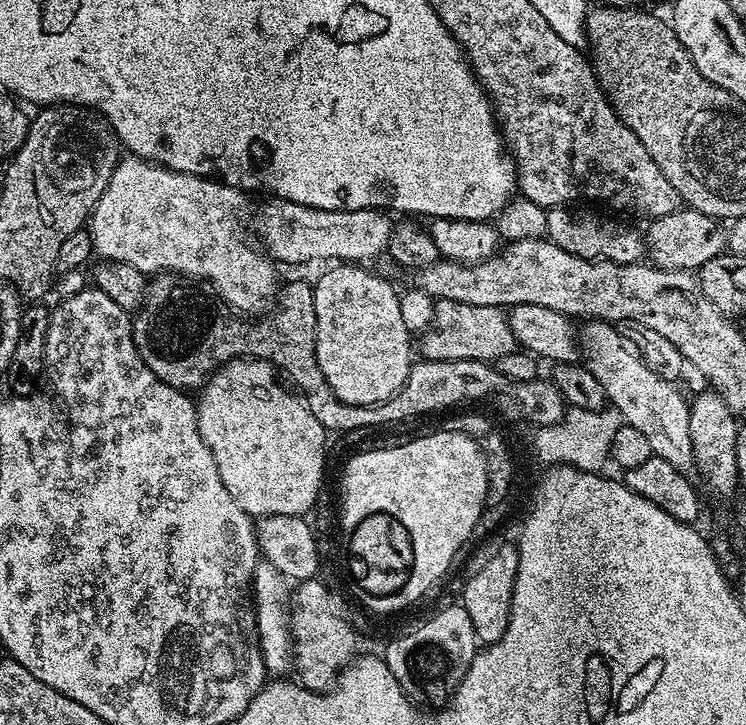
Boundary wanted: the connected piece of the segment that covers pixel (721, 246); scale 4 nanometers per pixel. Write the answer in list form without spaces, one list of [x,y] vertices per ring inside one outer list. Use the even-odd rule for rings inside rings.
[[[681,206],[670,214],[657,216],[646,228],[646,256],[657,268],[686,272],[698,270],[710,258],[721,255],[726,248],[726,232],[721,221],[698,210]],[[721,228],[721,229],[720,229]]]

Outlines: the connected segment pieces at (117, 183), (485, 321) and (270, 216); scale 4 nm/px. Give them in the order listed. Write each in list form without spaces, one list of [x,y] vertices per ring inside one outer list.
[[[125,155],[112,171],[112,183],[102,194],[102,198],[96,203],[91,217],[86,225],[86,231],[92,235],[92,251],[101,261],[115,262],[117,264],[129,264],[145,274],[175,274],[177,276],[187,276],[196,282],[205,282],[209,280],[211,291],[233,313],[243,314],[248,318],[260,318],[265,315],[264,312],[272,304],[272,299],[277,299],[278,293],[282,288],[282,280],[276,277],[277,265],[255,243],[254,245],[248,241],[248,236],[244,233],[244,215],[248,212],[249,197],[237,185],[226,184],[215,178],[206,176],[195,176],[194,174],[186,174],[185,172],[175,172],[169,168],[164,168],[160,164],[151,164],[148,160],[143,160],[141,156]]]
[[[436,300],[432,323],[418,340],[418,352],[425,360],[483,360],[498,362],[506,354],[517,351],[505,309],[494,306],[470,306],[466,302]]]
[[[279,198],[269,201],[269,204],[262,205],[256,212],[256,232],[260,235],[259,243],[263,251],[281,265],[308,264],[311,260],[372,262],[368,260],[375,256],[383,257],[388,251],[394,220],[383,211],[374,208],[318,210]]]

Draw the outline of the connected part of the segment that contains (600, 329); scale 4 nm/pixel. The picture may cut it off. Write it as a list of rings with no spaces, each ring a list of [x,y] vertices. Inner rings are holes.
[[[589,319],[585,324],[588,325],[585,328],[581,327],[578,332],[582,360],[590,370],[590,374],[594,374],[594,378],[598,378],[598,382],[602,382],[602,390],[607,403],[620,413],[623,423],[634,426],[634,430],[639,430],[650,441],[650,450],[653,456],[670,462],[670,466],[674,466],[674,470],[685,474],[691,473],[695,469],[696,463],[690,440],[689,401],[686,398],[684,401],[683,394],[676,389],[677,385],[673,381],[654,374],[654,370],[650,370],[650,366],[646,366],[640,348],[634,346],[631,338],[621,329],[620,332],[616,329],[619,327],[613,326],[606,320]]]

